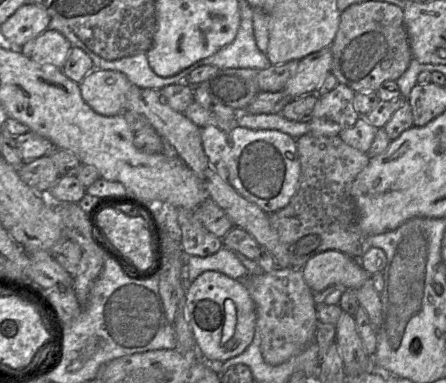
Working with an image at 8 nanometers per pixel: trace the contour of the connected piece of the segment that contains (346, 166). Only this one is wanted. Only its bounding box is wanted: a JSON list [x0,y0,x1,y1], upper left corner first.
[267,133,370,269]

